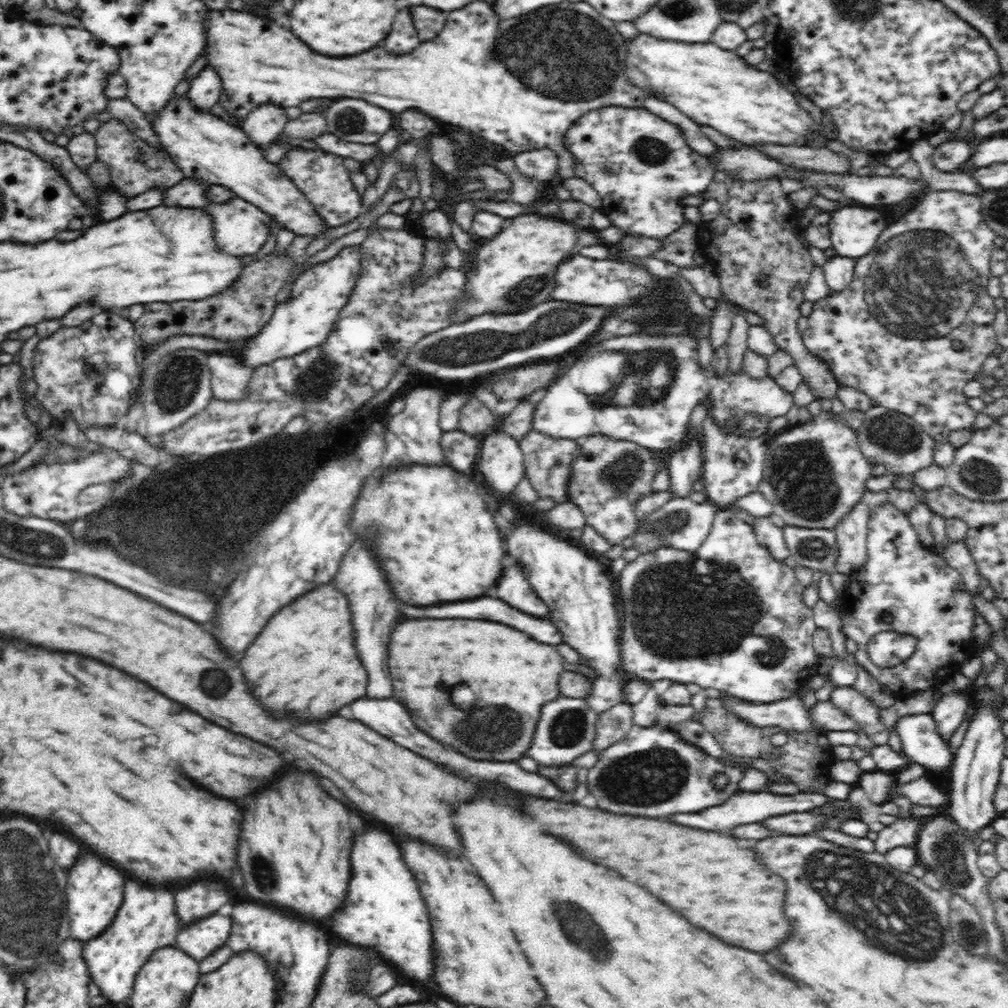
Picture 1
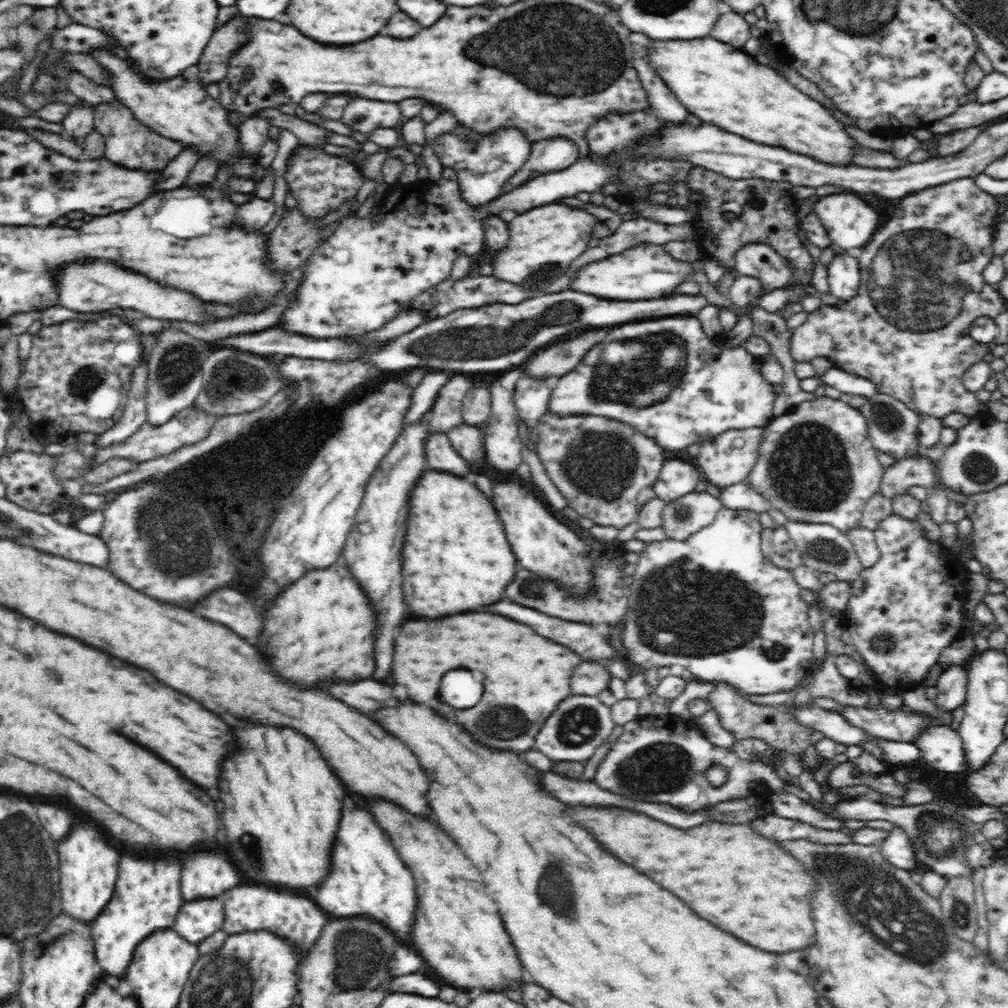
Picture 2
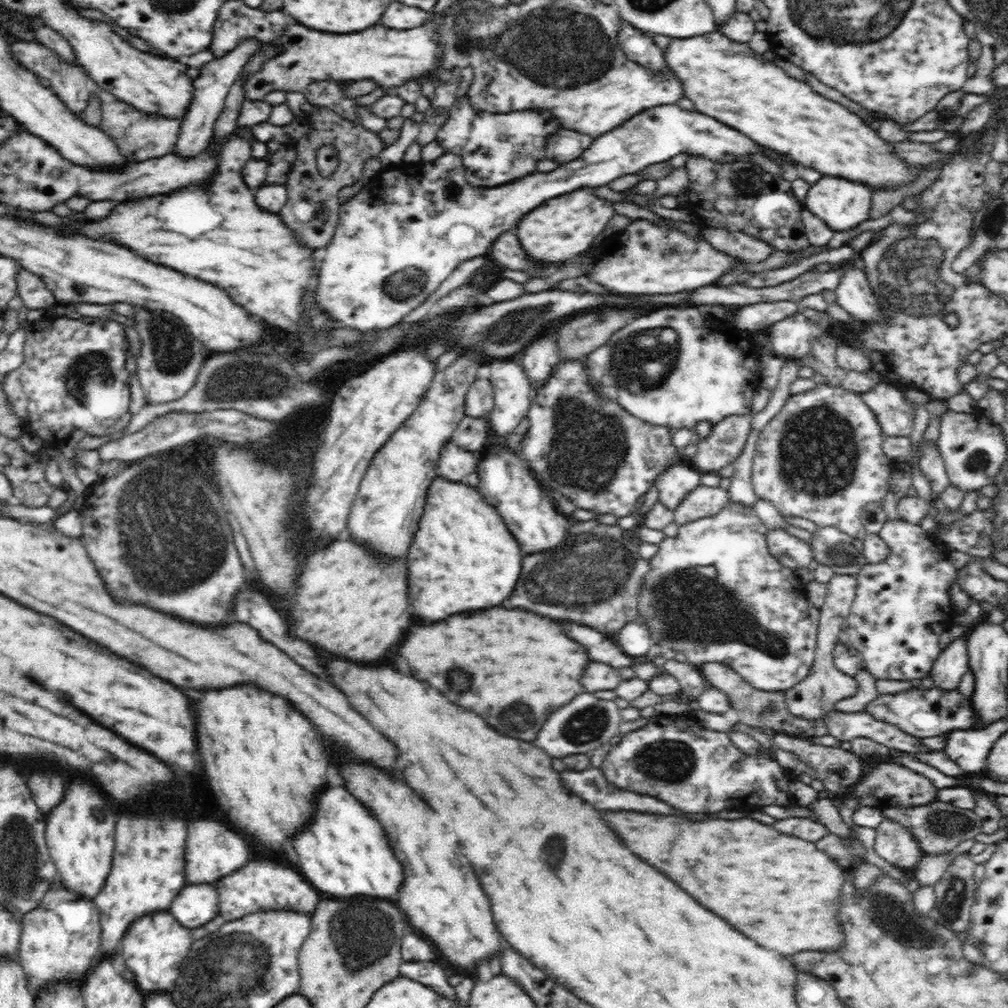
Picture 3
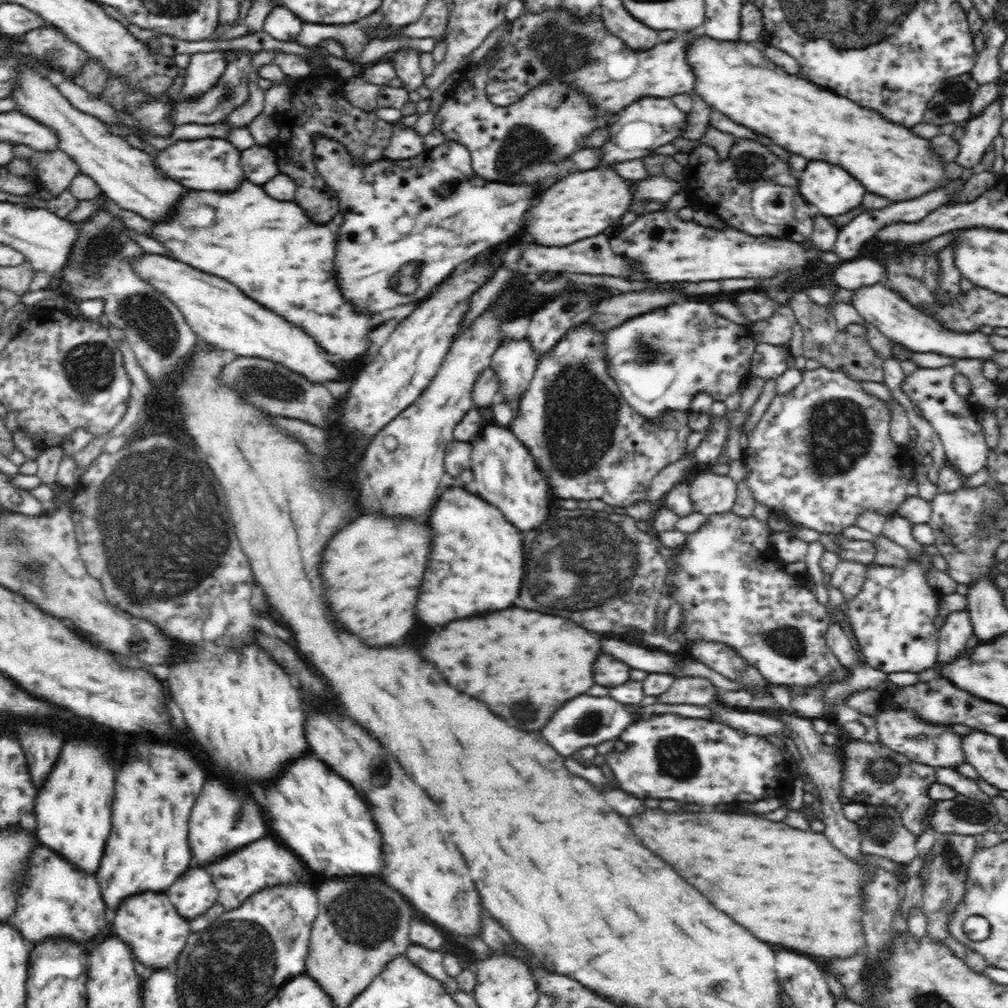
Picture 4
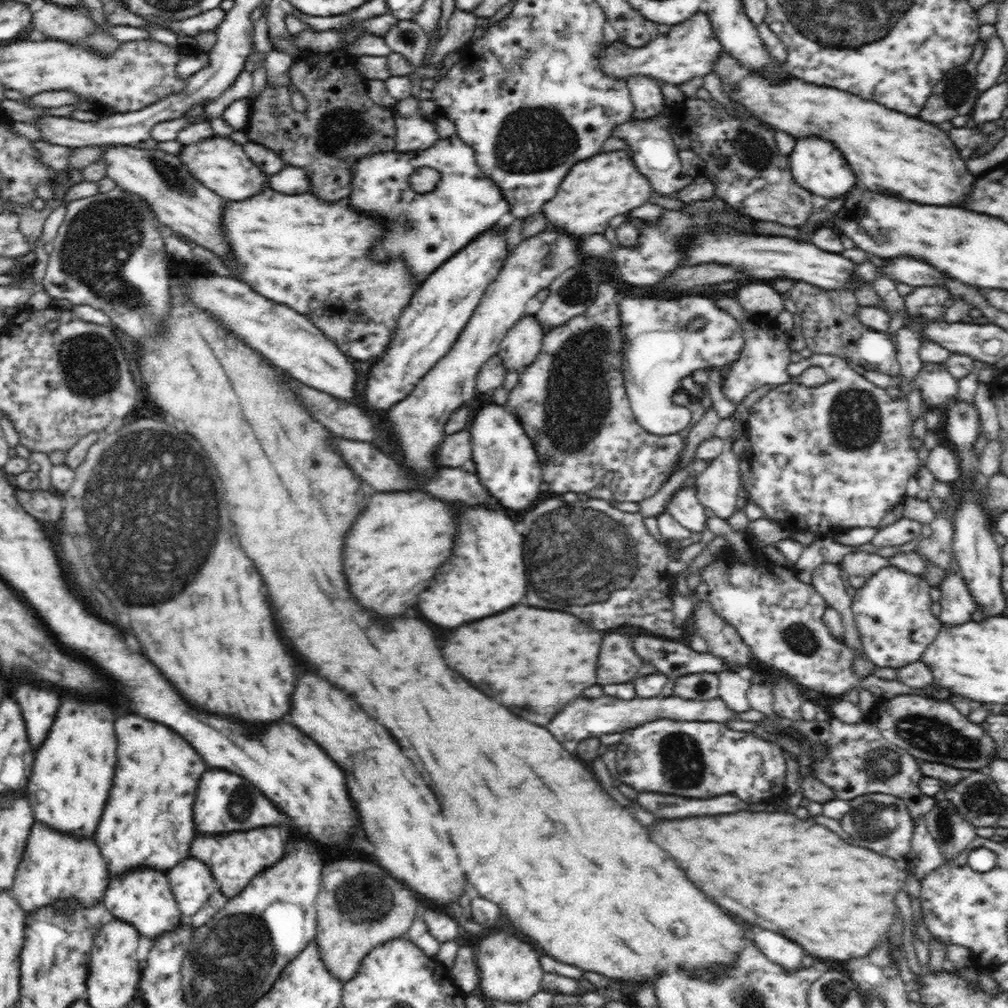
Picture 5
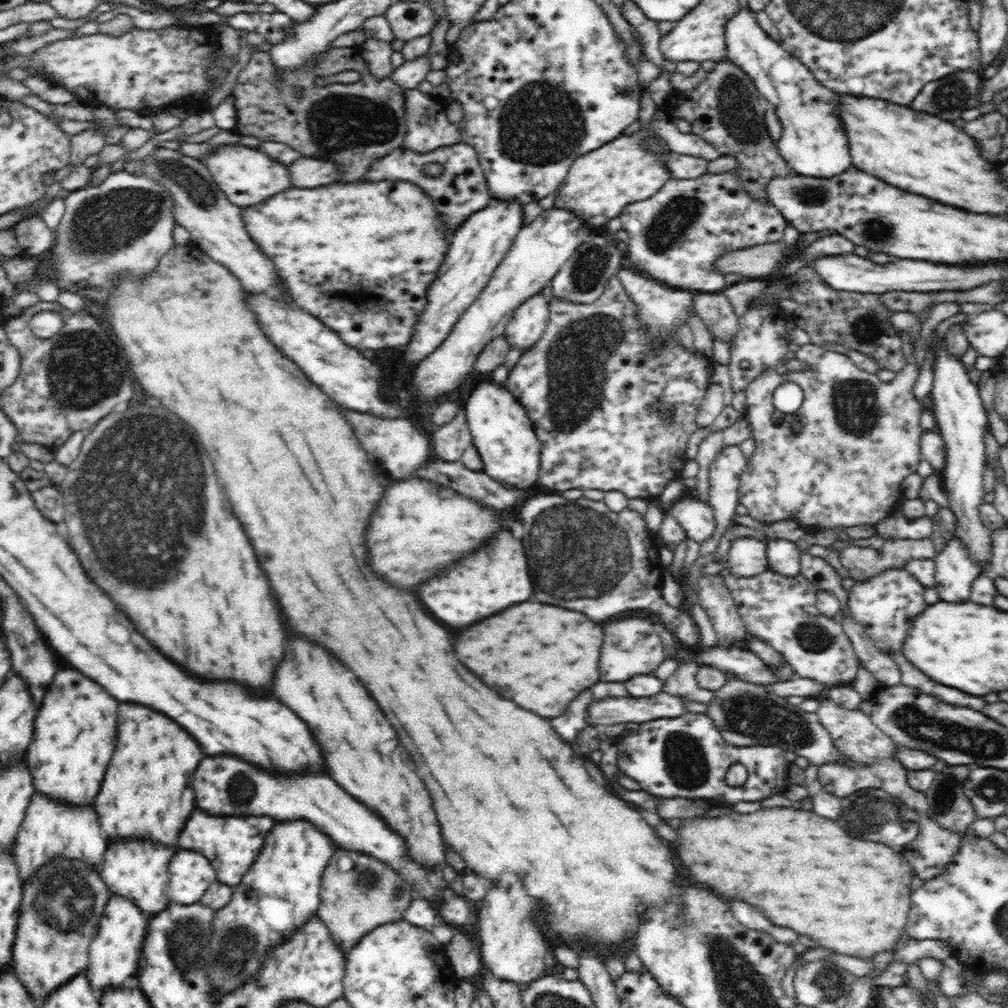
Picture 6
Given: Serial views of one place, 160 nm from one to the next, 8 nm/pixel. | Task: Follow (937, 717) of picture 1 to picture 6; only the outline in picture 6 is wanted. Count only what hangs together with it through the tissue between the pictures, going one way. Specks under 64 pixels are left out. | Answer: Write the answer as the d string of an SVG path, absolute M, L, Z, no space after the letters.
M957 534L951 541L946 539L945 547L936 554L934 560L935 583L933 587L938 591L939 600L968 602L972 581L981 574L982 570L979 564L969 557L967 548Z

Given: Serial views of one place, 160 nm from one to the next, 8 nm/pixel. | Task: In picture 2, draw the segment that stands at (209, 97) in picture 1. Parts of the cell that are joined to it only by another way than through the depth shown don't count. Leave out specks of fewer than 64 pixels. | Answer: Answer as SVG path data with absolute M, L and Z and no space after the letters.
M239 14L231 18L224 26L214 30L197 64L198 82L203 86L210 82L217 84L226 76L230 58L246 42L245 26L248 26L248 17Z

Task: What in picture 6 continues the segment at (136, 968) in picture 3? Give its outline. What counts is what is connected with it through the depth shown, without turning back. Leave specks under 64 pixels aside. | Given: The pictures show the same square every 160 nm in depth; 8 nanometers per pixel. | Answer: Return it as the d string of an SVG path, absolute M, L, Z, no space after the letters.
M121 839L108 842L105 858L101 863L102 881L111 890L112 895L132 900L144 915L154 917L171 904L167 894L168 868L178 850L160 843L152 843L148 839Z

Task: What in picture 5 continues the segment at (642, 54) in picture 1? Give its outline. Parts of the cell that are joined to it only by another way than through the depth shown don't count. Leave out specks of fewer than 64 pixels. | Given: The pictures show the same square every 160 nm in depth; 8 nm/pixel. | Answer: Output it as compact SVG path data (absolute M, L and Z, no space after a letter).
M722 52L717 58L713 71L721 78L726 94L745 106L746 110L759 122L767 124L771 129L787 132L796 138L820 136L832 142L836 149L844 156L851 166L857 182L866 186L868 190L876 190L882 194L906 198L920 204L934 204L934 206L948 206L966 200L968 190L974 184L974 176L964 172L964 160L958 156L952 140L942 132L938 126L910 118L898 110L890 110L878 102L870 101L855 94L826 88L826 86L812 86L806 82L794 80L772 81L762 73L752 73L744 68L732 55Z

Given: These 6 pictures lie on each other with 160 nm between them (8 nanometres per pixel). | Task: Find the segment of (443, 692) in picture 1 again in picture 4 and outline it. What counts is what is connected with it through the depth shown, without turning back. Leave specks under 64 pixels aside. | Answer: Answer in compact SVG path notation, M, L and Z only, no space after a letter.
M506 608L482 618L464 618L446 624L440 632L432 632L426 638L420 652L424 658L428 658L428 662L434 662L442 670L456 690L464 690L468 696L486 702L494 714L508 718L512 726L524 726L524 730L530 732L540 730L558 710L558 706L594 686L592 664L600 654L600 634L590 634L566 618L556 618L534 610Z

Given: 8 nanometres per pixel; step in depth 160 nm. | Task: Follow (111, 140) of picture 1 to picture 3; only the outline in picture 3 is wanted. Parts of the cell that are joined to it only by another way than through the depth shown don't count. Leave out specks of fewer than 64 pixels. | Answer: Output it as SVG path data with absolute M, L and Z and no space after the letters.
M98 90L97 97L101 106L101 125L99 128L108 136L111 136L120 153L130 163L161 158L175 151L182 120L164 118L154 114L144 114L130 106L127 102L118 100L108 91Z

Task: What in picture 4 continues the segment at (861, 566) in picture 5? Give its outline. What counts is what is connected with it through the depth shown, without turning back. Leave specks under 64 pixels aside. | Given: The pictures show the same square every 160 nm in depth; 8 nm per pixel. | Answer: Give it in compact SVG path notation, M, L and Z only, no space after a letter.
M851 560L838 562L835 571L831 574L831 585L842 591L845 600L852 600L862 588L865 581L868 564L860 564Z

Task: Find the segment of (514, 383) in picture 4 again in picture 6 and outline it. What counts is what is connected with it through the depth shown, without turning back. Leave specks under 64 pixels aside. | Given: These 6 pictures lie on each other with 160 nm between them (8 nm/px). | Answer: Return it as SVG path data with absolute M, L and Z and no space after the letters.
M540 293L532 294L514 310L504 334L510 347L524 353L542 338L549 320L549 299Z

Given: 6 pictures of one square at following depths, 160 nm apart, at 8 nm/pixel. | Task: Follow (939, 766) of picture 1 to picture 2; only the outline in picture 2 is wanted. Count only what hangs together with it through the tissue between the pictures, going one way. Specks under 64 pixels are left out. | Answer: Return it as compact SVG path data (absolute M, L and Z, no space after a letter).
M934 724L922 729L913 743L920 749L918 760L931 768L948 773L965 772L967 756L958 730Z

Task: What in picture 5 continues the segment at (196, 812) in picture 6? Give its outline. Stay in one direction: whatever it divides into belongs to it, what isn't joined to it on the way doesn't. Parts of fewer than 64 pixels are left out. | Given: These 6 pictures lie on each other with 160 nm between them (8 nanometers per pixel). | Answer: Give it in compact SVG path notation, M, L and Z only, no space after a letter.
M260 826L255 830L217 836L195 835L190 846L190 857L204 862L217 882L218 890L229 900L240 895L245 886L260 872L275 866L286 854L287 842L284 829Z

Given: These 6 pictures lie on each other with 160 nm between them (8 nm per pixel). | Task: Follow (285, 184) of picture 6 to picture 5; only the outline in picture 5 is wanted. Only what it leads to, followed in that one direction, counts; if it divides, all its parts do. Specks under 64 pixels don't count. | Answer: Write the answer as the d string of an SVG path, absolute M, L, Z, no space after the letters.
M214 136L196 144L184 145L177 156L196 180L226 200L246 200L256 192L270 188L269 174L262 172L251 161L243 146L227 137Z

